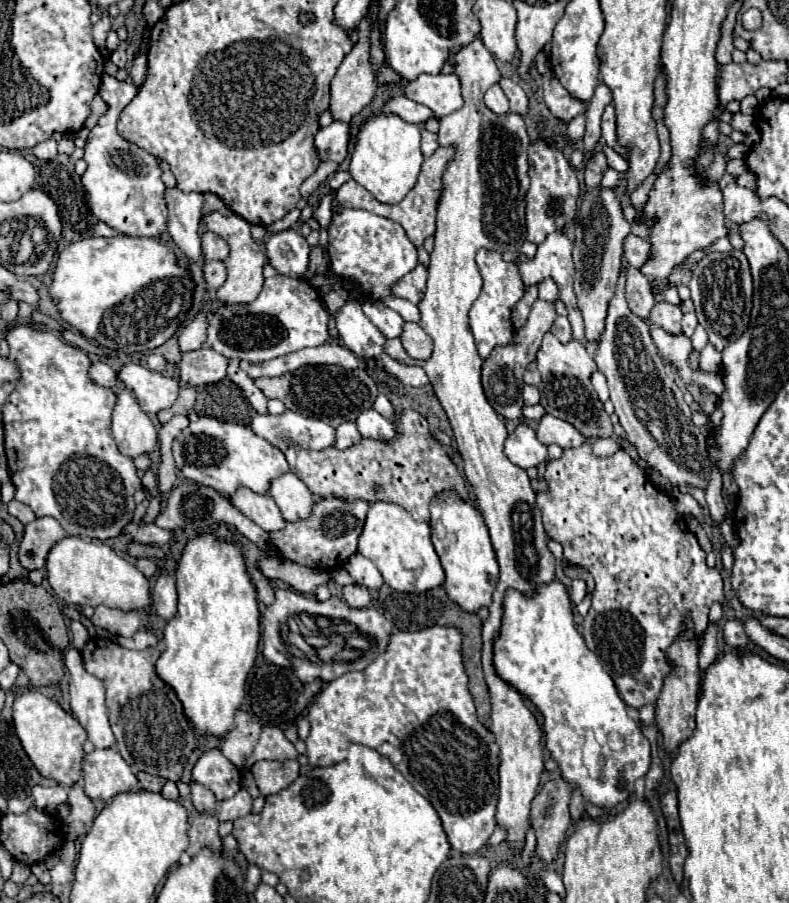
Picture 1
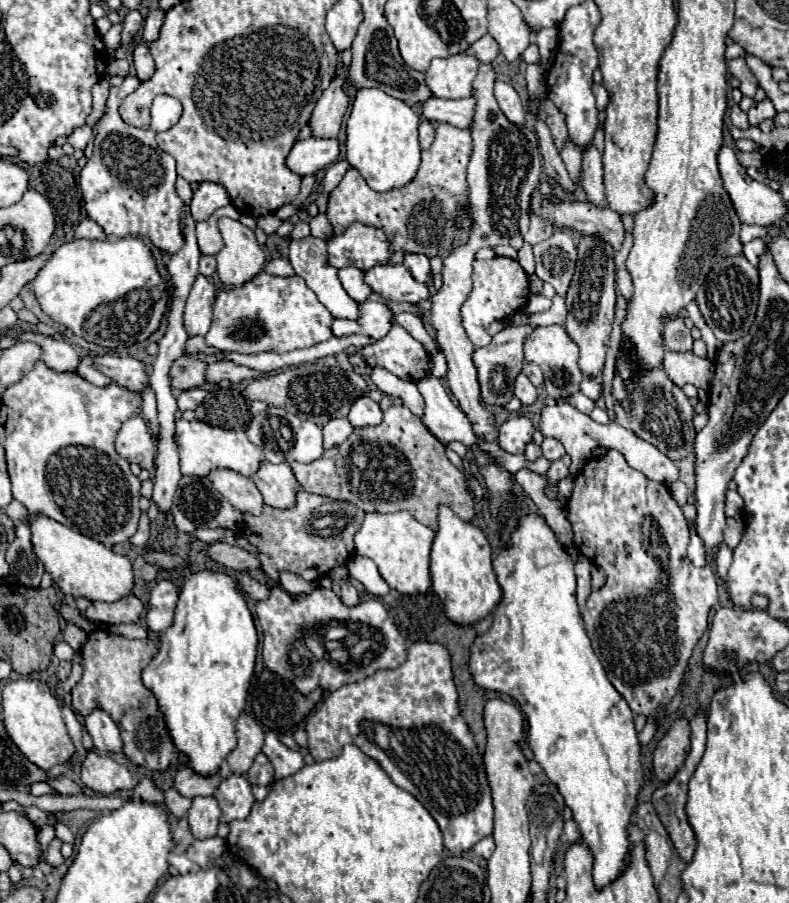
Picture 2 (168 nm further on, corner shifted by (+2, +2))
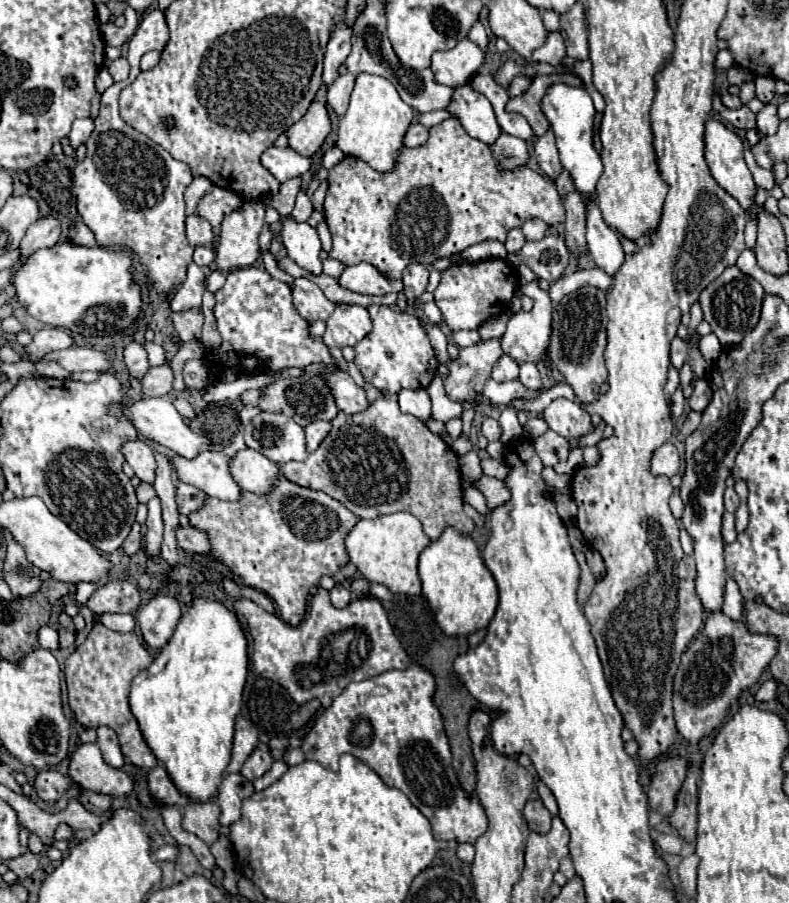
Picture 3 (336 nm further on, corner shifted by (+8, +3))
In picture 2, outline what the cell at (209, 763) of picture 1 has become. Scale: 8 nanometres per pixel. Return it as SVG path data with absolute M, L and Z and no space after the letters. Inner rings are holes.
M184 766L178 770L178 774L174 778L174 788L182 796L188 796L188 798L212 796L222 780L224 780L224 776L220 772L216 772L212 776L202 776L202 774L194 772L190 766Z

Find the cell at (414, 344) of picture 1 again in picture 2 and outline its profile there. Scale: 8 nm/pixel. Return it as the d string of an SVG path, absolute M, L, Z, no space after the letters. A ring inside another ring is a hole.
M402 312L402 314L398 314L394 320L396 320L404 330L408 330L408 334L412 334L412 338L416 338L416 340L424 346L424 350L428 350L430 356L436 354L434 338L430 336L430 332L426 330L424 322L422 322L416 314L412 314L412 312Z

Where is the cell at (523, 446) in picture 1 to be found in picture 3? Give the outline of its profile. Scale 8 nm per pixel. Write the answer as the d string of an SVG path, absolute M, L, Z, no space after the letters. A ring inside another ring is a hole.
M484 419L482 429L484 429L484 437L488 441L498 441L500 439L500 425L498 425L496 419Z

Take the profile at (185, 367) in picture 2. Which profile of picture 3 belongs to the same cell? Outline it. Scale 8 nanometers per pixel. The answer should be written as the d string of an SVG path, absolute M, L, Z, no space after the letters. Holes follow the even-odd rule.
M168 365L150 367L140 379L140 389L146 397L162 397L172 391L172 369Z

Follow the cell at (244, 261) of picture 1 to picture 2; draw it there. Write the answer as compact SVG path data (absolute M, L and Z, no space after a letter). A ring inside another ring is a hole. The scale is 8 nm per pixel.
M220 218L218 228L224 238L224 248L216 254L218 276L224 286L238 288L250 282L264 268L266 256L258 246L254 232L238 220Z

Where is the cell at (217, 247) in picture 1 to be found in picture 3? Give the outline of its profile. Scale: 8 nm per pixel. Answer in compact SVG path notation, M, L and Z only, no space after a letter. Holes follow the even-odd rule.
M190 215L190 217L186 217L186 237L192 247L196 247L196 245L210 247L212 237L214 237L212 225L200 215Z

